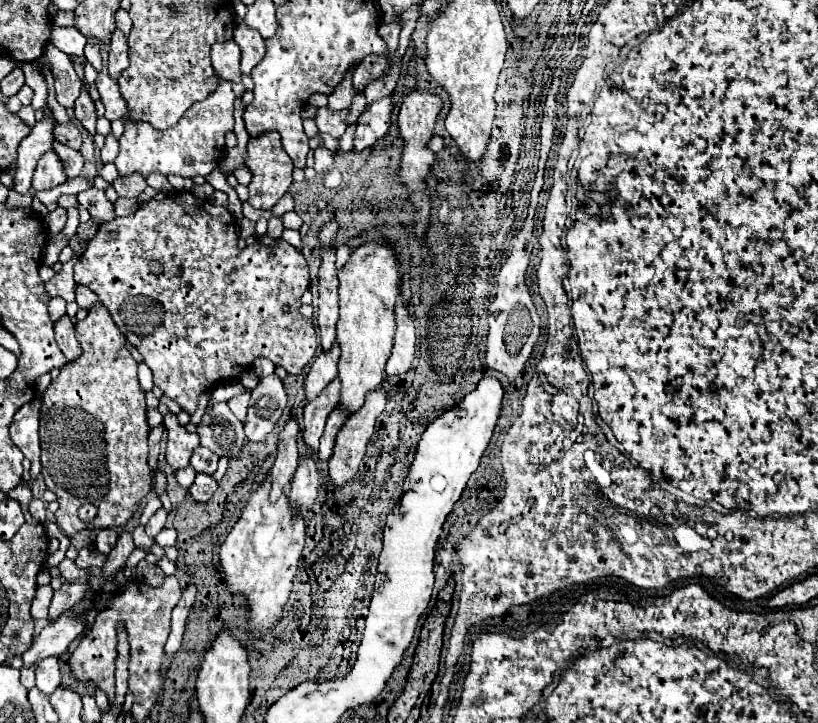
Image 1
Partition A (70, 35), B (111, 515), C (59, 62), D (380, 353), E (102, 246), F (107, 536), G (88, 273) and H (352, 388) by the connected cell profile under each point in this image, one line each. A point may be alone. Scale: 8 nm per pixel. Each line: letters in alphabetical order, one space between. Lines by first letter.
A
B
C
D H
E G
F

